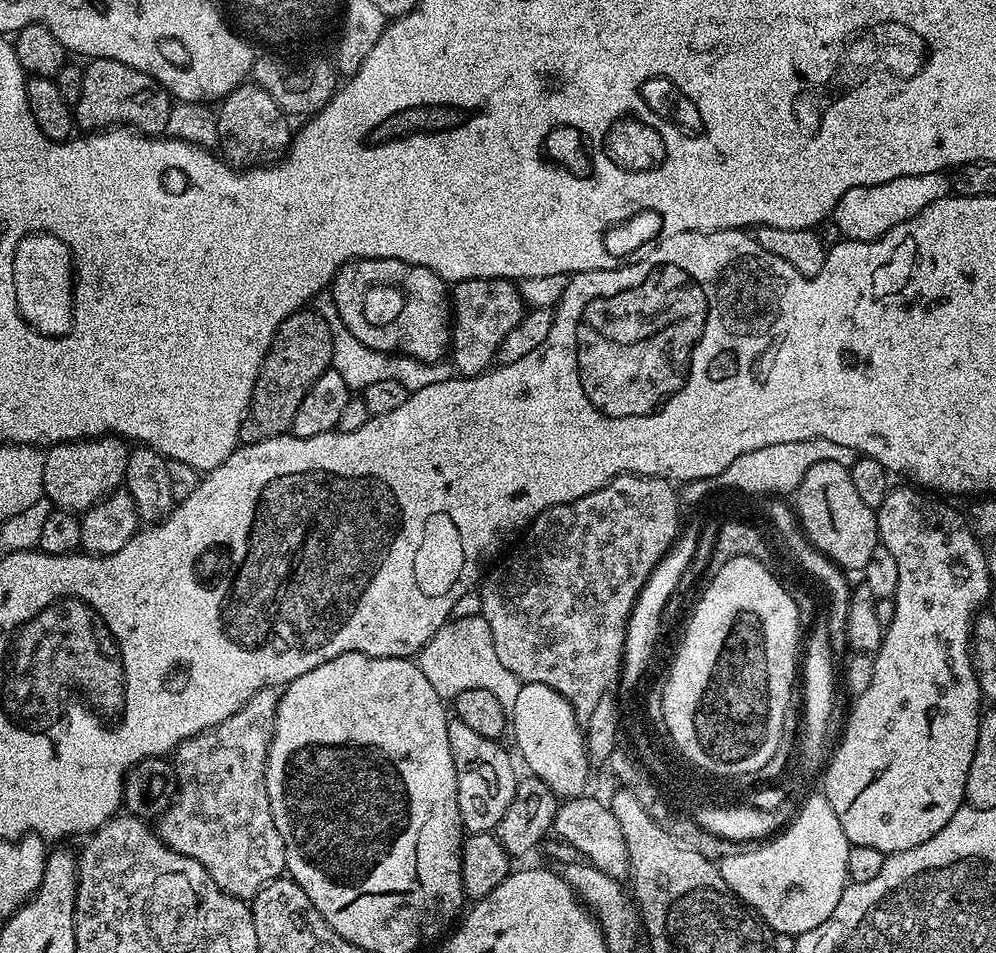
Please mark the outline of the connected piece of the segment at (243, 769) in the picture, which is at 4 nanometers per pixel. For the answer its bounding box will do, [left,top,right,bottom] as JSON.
[158,687,288,902]

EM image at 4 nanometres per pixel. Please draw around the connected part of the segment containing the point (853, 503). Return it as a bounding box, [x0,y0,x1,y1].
[794,462,878,573]

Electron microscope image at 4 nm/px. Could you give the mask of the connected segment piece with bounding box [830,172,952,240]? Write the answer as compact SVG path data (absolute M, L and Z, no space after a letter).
M944 172L899 176L878 186L858 186L854 190L846 190L846 194L838 198L838 206L834 206L830 220L831 223L836 223L843 239L879 240L894 226L914 218L926 210L930 202L938 202L938 198L951 192L952 181Z

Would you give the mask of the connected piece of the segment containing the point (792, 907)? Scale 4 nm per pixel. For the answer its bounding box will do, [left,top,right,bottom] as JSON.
[718,794,850,937]

